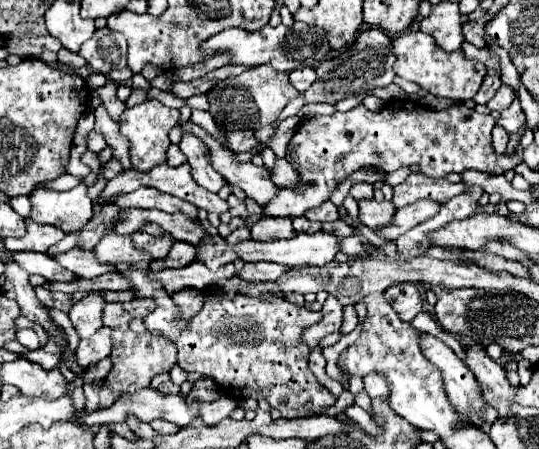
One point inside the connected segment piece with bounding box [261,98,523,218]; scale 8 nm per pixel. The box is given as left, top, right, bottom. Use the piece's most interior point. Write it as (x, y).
(326, 149)

